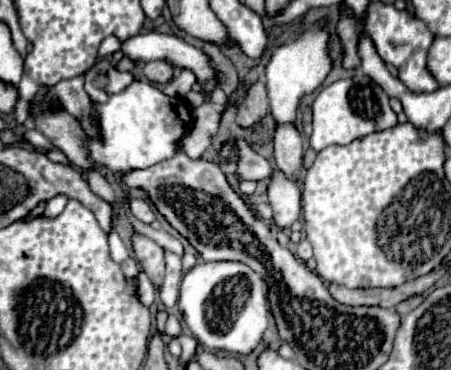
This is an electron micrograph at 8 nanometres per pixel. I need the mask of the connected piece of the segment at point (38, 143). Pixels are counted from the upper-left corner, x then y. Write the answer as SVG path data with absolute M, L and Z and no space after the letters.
M28 130L28 132L24 134L24 138L26 138L34 148L52 150L52 142L50 142L46 136L40 136L40 132L36 132L36 130Z

